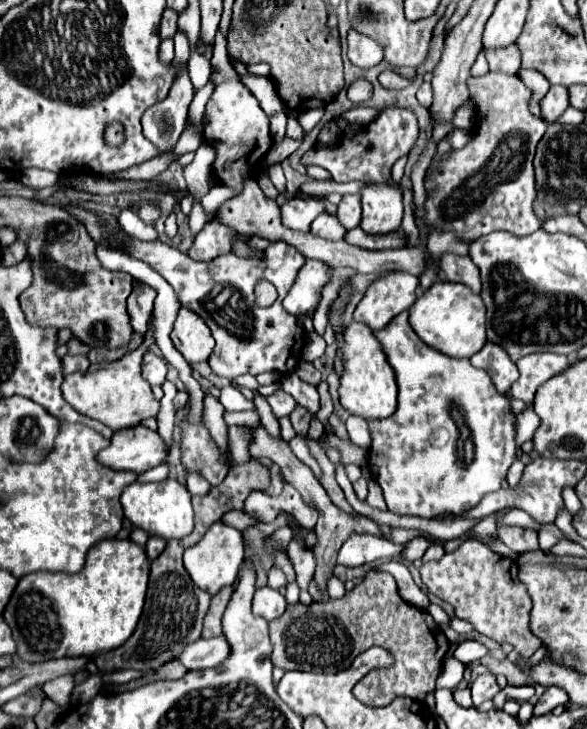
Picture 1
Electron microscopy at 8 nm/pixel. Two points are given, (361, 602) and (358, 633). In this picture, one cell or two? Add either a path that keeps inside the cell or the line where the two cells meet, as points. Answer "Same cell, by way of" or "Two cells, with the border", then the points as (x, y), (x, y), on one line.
Same cell, by way of (352, 617)

